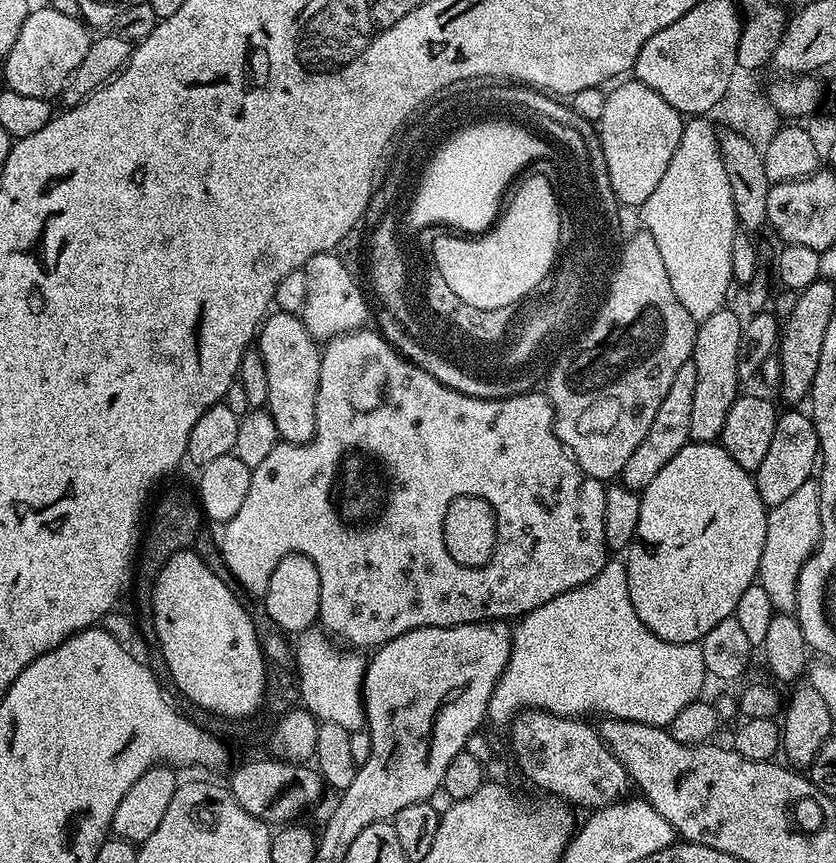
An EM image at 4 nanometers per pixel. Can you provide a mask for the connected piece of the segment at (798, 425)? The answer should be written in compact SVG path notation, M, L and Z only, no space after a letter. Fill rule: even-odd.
M800 410L786 411L788 412L783 411L777 417L773 439L770 441L765 459L753 475L759 497L768 509L786 502L786 498L790 498L790 495L802 486L802 482L811 479L819 459L820 443L811 417L807 413L796 412Z

